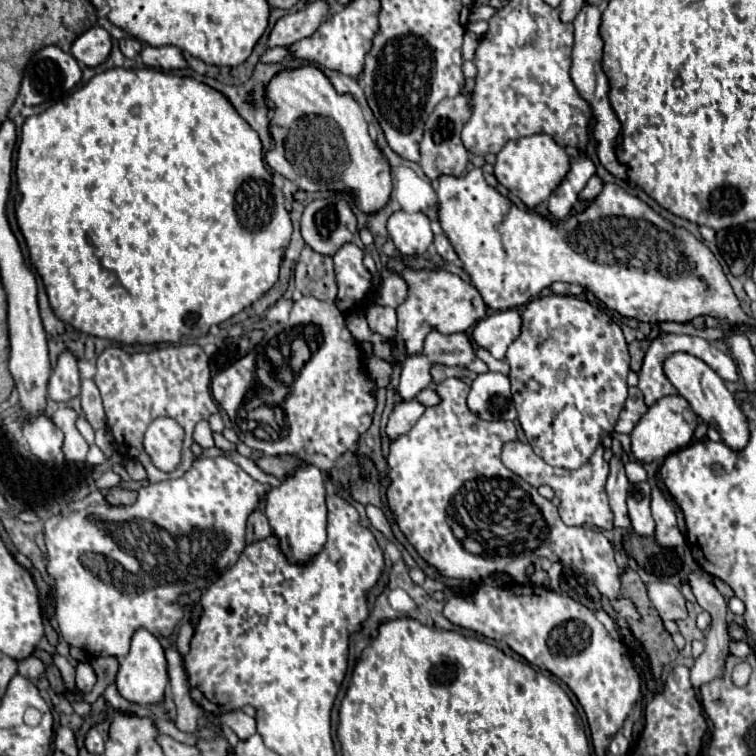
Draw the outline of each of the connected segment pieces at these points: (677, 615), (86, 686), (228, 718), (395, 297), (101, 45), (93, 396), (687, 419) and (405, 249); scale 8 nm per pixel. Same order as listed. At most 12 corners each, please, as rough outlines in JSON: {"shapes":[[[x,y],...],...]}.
{"shapes":[[[651,583],[647,593],[661,619],[687,617],[683,593],[671,583]],[[77,663],[75,685],[89,693],[97,675],[89,663]],[[243,711],[223,713],[225,725],[237,733],[241,741],[257,731],[255,719]],[[387,273],[379,305],[399,307],[409,285],[399,273]],[[91,27],[71,47],[87,67],[107,59],[111,35]],[[83,381],[81,407],[93,429],[105,427],[99,389]],[[681,395],[659,399],[631,431],[641,463],[693,439],[697,415]],[[391,215],[389,237],[403,255],[423,255],[433,243],[427,215]]]}

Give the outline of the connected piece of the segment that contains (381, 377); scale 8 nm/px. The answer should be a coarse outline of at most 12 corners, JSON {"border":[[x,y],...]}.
{"border":[[379,357],[369,359],[367,371],[379,387],[387,387],[393,365]]}

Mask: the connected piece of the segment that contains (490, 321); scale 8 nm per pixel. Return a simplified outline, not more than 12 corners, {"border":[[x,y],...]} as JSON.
{"border":[[499,311],[477,321],[473,341],[505,359],[517,339],[519,311]]}

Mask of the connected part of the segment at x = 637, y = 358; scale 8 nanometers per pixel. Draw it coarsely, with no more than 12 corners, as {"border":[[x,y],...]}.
{"border":[[645,341],[629,343],[631,371],[639,371],[643,365]]}

